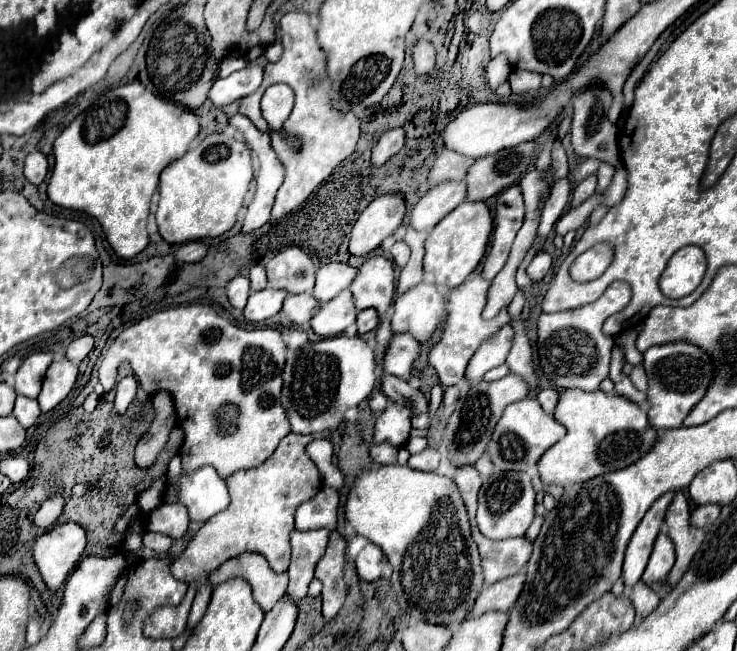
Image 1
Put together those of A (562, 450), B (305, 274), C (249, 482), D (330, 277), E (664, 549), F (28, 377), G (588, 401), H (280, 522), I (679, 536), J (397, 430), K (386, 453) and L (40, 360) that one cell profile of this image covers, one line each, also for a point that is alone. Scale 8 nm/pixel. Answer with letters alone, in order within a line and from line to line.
A G
B
C H
D
E
F L
I
J
K

